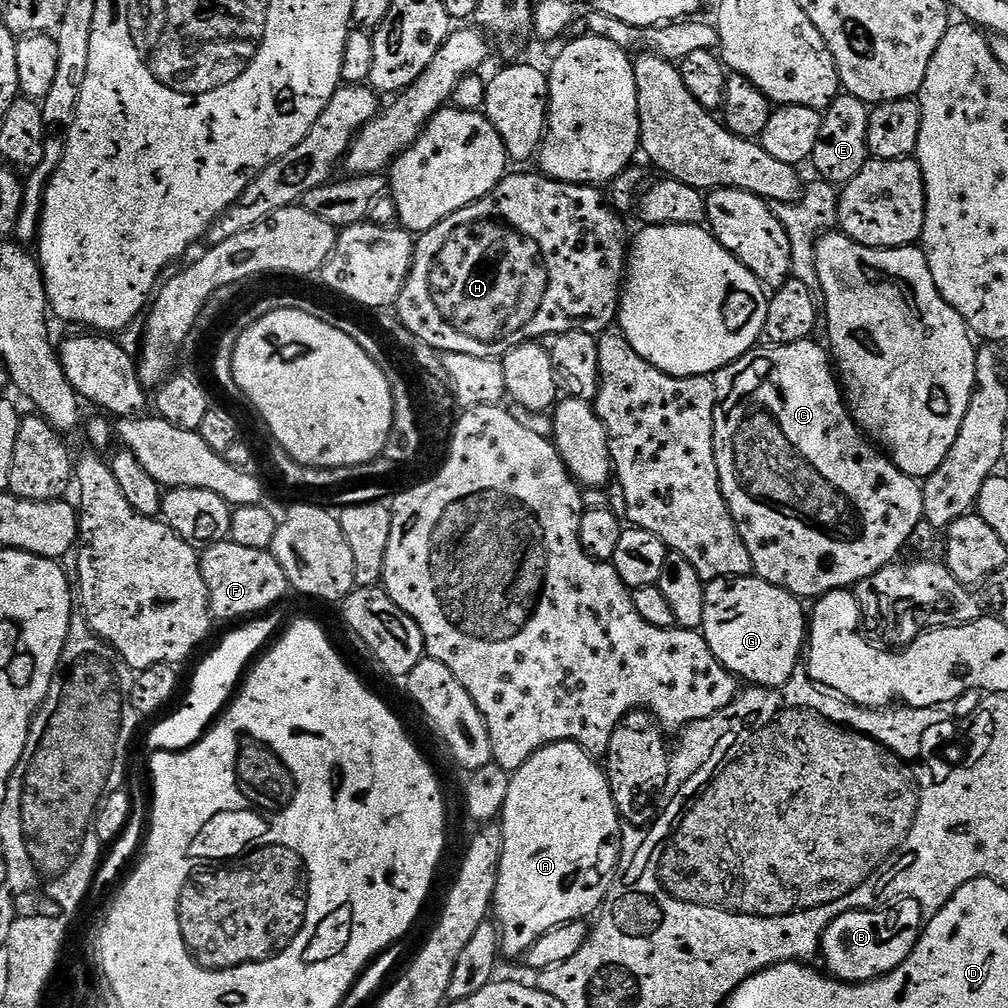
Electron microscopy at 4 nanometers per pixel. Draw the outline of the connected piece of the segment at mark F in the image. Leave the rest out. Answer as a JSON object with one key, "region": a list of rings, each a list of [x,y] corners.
{"region":[[[229,539],[207,545],[200,552],[200,569],[206,582],[210,610],[217,621],[243,621],[267,613],[290,592],[286,570],[282,570],[271,550],[249,550],[247,546],[238,546]]]}

